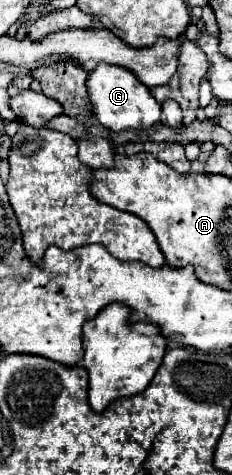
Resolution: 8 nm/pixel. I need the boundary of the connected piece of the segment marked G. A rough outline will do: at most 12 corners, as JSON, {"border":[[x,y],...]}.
{"border":[[128,68],[88,76],[94,114],[112,132],[148,130],[162,106]]}

